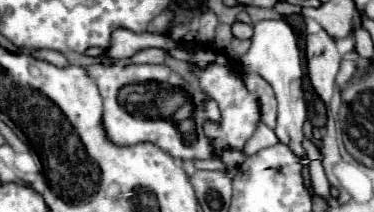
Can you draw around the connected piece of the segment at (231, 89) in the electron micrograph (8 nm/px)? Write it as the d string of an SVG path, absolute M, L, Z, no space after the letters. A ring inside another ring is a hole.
M229 59L227 65L211 63L207 67L197 67L197 65L189 63L189 71L197 79L199 89L207 97L215 99L217 105L219 105L219 111L221 111L221 121L219 123L207 121L205 127L203 127L207 139L211 139L211 147L215 147L215 155L213 157L219 157L229 147L237 149L237 151L243 151L247 139L255 133L257 123L261 121L261 105L259 105L257 95L253 91L249 91L247 83L245 83L245 73L239 71L239 61L237 59Z

